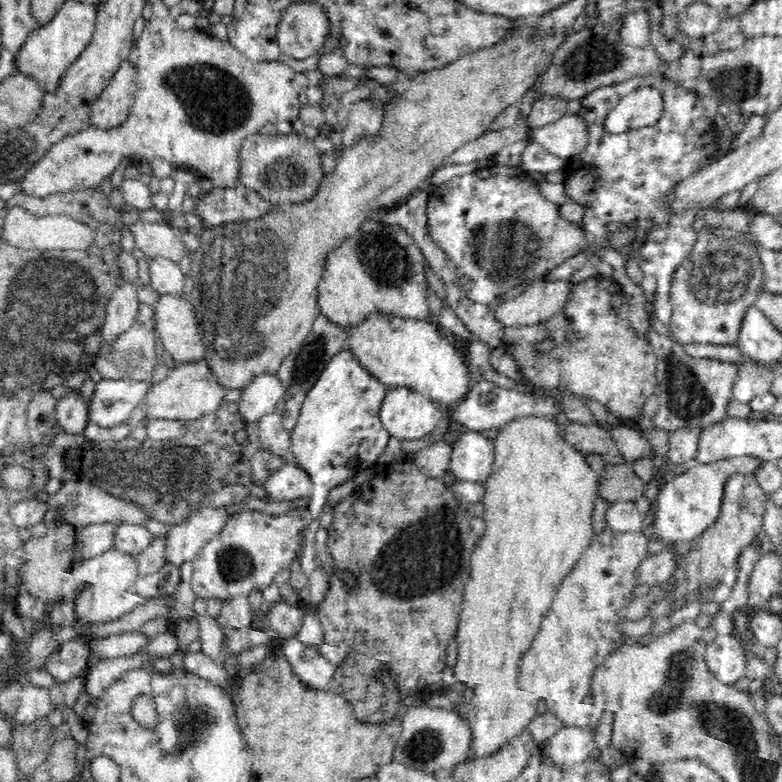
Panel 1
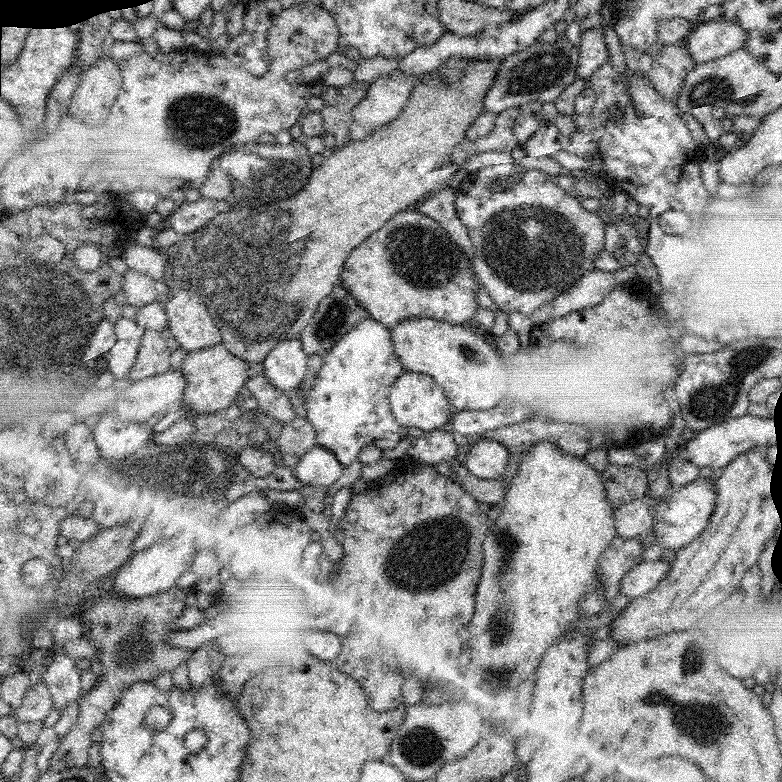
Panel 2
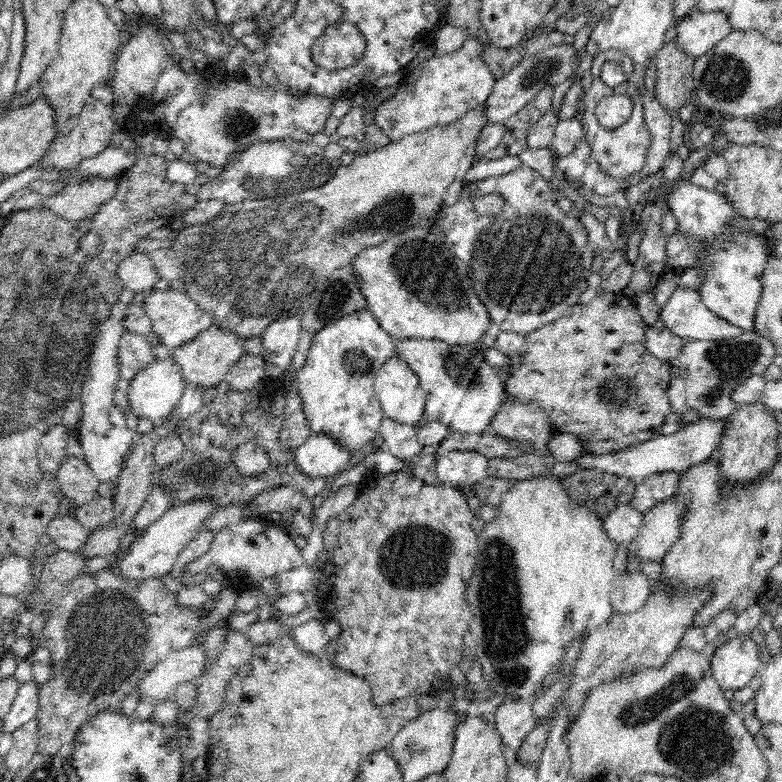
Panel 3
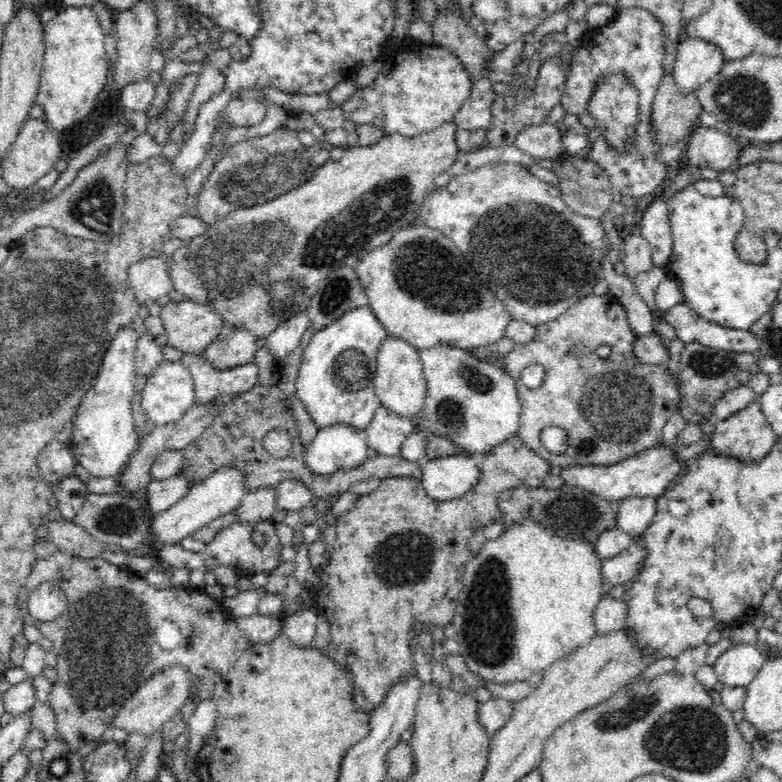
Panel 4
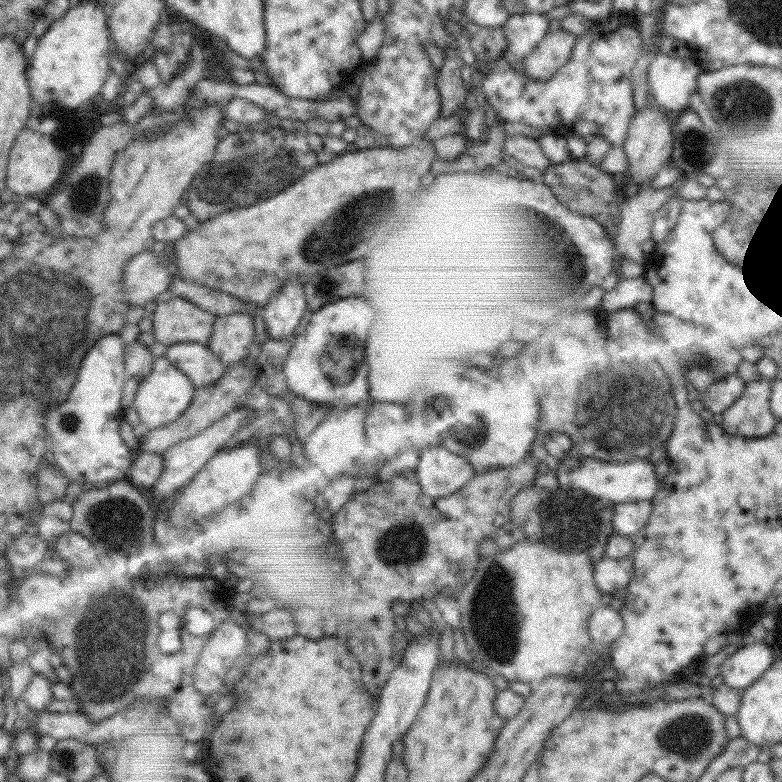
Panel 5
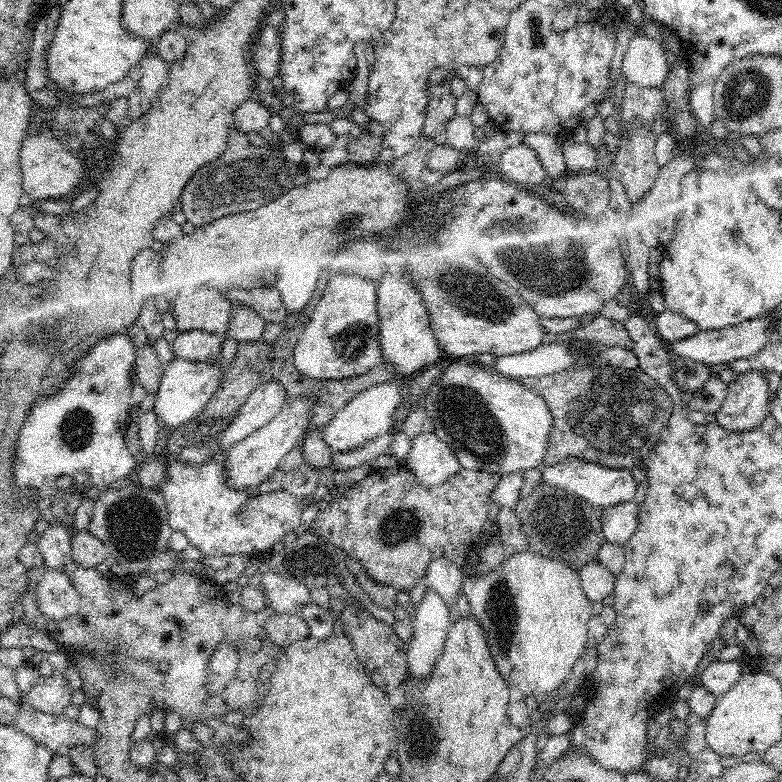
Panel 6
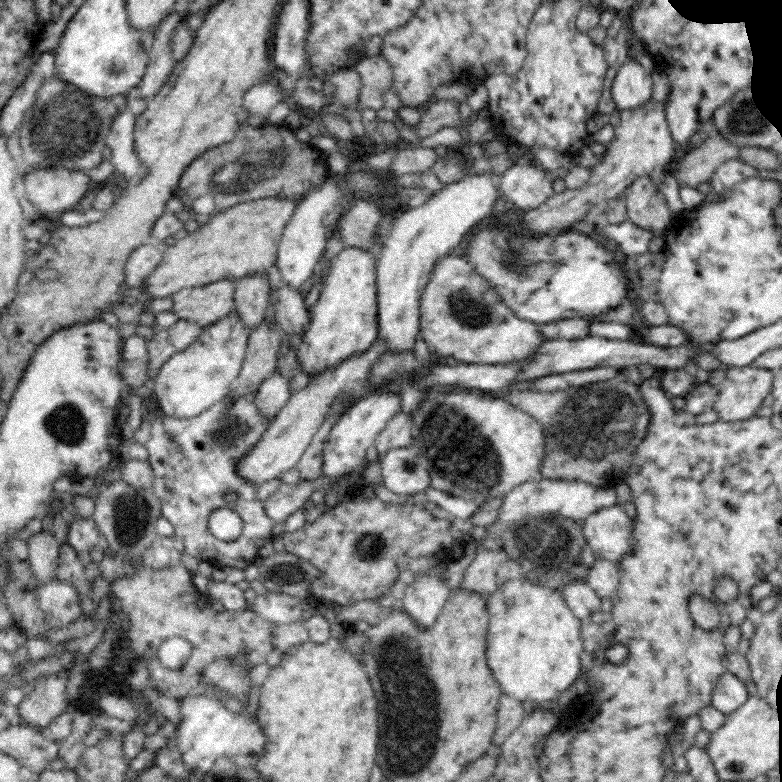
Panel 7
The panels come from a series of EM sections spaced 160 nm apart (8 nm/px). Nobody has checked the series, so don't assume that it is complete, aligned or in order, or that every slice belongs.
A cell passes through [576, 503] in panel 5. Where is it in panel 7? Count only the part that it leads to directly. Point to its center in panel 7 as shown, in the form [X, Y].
[538, 544]

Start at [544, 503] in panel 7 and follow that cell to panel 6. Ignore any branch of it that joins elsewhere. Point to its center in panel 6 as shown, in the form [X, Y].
[599, 486]

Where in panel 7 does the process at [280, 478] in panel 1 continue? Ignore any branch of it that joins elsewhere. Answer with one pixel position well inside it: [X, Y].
[345, 450]

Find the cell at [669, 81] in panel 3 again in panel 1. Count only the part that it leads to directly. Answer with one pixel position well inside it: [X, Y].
[728, 37]

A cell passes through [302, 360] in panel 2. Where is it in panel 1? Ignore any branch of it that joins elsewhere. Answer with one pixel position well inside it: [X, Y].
[265, 395]

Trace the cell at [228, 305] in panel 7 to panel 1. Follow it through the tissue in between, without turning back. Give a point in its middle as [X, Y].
[176, 325]

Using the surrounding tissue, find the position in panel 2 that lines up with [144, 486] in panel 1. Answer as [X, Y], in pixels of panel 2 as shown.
[161, 491]

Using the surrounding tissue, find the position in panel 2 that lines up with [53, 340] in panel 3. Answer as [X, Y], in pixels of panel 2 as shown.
[50, 345]

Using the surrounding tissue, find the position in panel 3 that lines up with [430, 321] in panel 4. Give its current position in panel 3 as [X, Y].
[429, 322]

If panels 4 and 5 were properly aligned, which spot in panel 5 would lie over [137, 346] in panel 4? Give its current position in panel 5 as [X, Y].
[130, 348]

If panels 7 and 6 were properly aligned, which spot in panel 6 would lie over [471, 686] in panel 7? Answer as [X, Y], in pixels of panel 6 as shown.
[484, 691]

